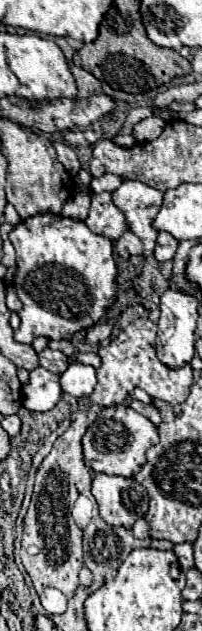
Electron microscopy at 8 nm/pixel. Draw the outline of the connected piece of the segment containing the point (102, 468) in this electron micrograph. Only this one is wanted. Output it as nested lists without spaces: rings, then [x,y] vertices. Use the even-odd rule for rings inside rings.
[[[119,404],[119,406],[109,406],[103,408],[97,416],[97,420],[87,428],[83,436],[83,454],[85,454],[85,464],[103,474],[117,474],[117,476],[133,476],[141,470],[145,464],[145,452],[149,446],[159,442],[157,426],[145,418],[143,414],[135,412],[131,406]]]

